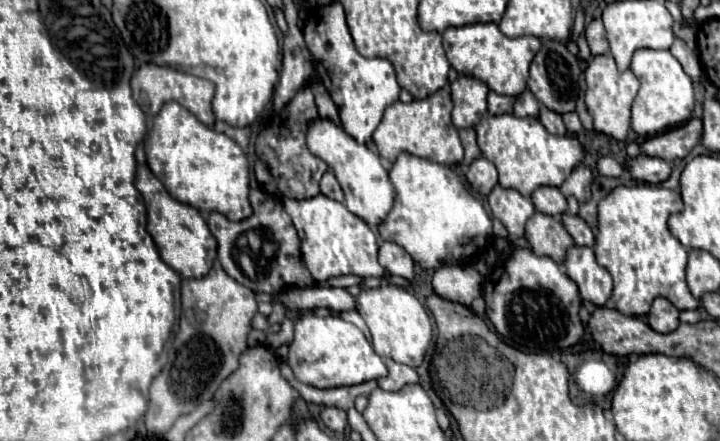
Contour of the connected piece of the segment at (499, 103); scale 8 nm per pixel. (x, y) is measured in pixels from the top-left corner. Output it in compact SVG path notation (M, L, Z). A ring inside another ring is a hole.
M489 92L487 102L489 102L489 114L511 114L515 98L503 96L503 94L497 94L497 92Z

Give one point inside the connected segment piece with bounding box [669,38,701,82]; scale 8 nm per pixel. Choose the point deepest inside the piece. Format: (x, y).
(687, 57)

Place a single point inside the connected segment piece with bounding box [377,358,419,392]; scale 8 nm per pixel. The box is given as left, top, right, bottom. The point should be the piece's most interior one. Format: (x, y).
(399, 375)

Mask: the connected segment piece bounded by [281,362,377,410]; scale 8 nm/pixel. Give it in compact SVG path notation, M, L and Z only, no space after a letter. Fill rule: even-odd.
M285 362L281 364L281 374L307 402L313 402L317 406L321 406L321 404L323 406L335 406L335 408L341 408L341 410L353 408L353 402L355 402L357 396L369 396L377 388L377 382L369 380L369 382L363 382L363 384L357 384L357 386L319 390L319 388L313 388L313 386L307 386L307 384L301 384L299 380L295 380L293 374L291 374L291 368Z

